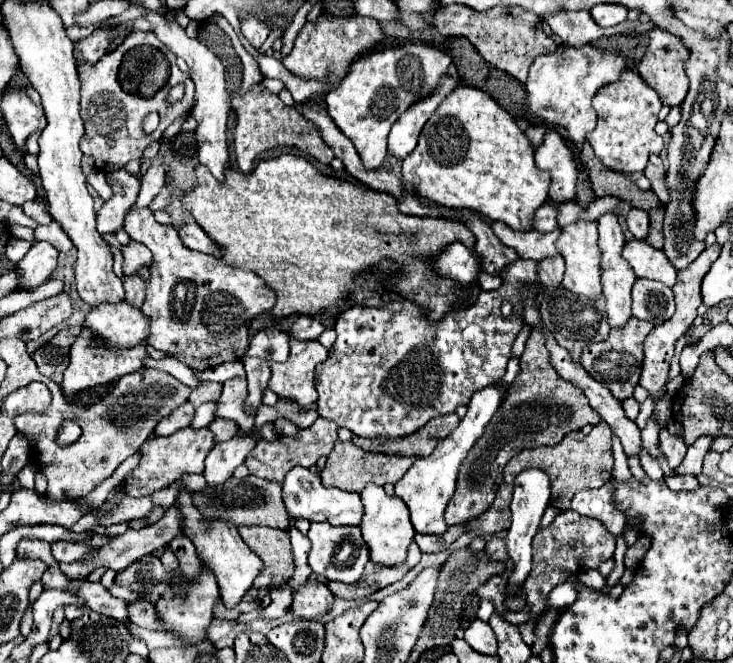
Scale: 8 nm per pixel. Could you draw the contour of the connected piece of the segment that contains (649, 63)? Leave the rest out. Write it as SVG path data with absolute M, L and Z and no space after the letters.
M653 29L653 31L649 31L649 37L651 37L649 47L647 47L643 59L639 61L637 71L657 91L663 105L677 107L677 105L683 103L683 99L687 95L687 89L689 89L689 79L687 79L685 69L683 69L683 63L687 61L689 51L687 51L687 47L683 45L681 39L677 39L675 35L671 35L667 31Z

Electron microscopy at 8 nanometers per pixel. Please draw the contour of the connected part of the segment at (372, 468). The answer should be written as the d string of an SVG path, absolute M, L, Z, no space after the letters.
M337 441L333 451L327 457L327 465L321 471L321 479L325 485L339 487L341 491L355 491L359 493L365 485L385 485L385 483L397 483L405 471L413 465L417 457L395 457L395 455L383 455L383 453L369 453L359 447L355 447L351 441Z

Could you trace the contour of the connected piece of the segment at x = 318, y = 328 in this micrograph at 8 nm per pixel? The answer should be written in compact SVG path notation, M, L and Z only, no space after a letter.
M299 317L289 335L295 337L295 339L301 339L301 341L307 341L307 339L317 339L321 333L325 331L325 325L319 321L319 319L313 319L313 317Z

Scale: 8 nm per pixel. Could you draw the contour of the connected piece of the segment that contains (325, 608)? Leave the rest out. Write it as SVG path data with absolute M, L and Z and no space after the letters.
M305 583L299 591L293 593L291 611L303 619L315 619L317 615L327 615L333 607L333 593L325 583Z

